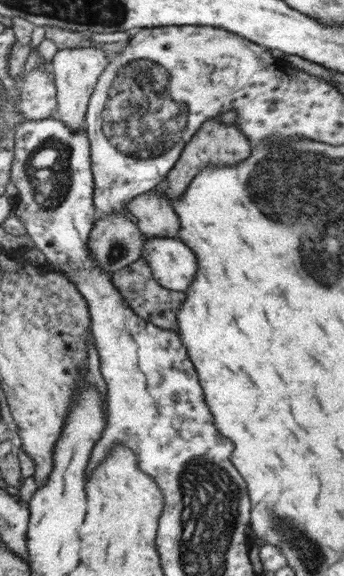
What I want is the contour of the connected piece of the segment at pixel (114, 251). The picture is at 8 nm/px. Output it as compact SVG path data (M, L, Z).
M128 209L98 217L88 239L88 250L93 255L97 266L101 270L113 273L127 267L142 257L144 239L146 236L137 228L137 221L129 213Z

